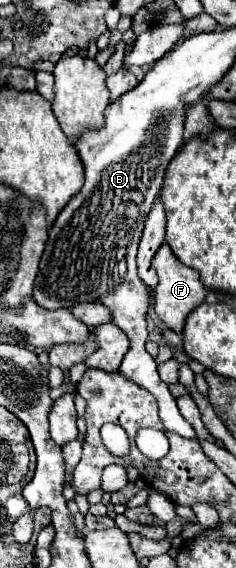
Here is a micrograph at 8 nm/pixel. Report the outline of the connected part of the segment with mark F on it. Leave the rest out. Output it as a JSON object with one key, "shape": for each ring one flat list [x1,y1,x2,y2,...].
{"shape":[[163,243,161,249,157,251,157,255,153,257,153,269,155,269,157,275,159,275,159,283,157,283,155,295,153,295,155,313,157,313,157,317,159,317,171,331,181,333,187,315,205,301,207,289,203,287,203,283,201,283,201,279,199,279,199,275,197,275,195,269,191,269,191,267,187,267,187,265,183,265,181,261,175,259,175,255,173,255,173,251,169,249,167,243]]}

